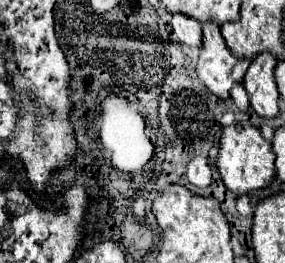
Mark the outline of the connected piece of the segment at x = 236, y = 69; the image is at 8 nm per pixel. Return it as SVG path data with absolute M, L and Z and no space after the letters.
M216 22L202 24L202 46L196 74L212 94L226 100L230 96L228 90L234 82L242 82L242 76L248 66L250 62L246 58L236 58L226 48L226 42L220 34L220 26L216 26Z

